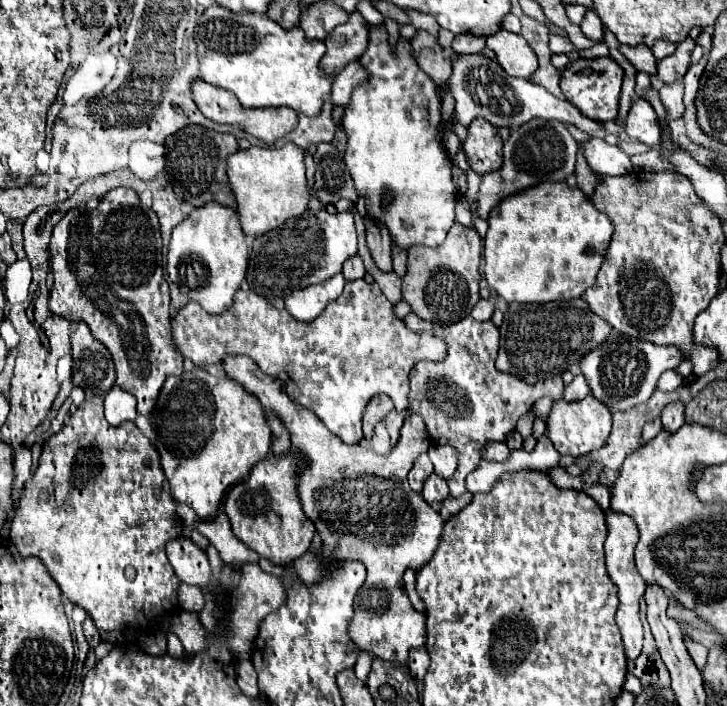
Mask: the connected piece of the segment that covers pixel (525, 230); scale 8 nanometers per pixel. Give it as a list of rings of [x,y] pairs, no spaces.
[[[567,182],[537,184],[535,188],[527,188],[527,190],[519,192],[519,194],[515,194],[515,196],[507,196],[507,200],[503,200],[499,206],[493,208],[493,212],[489,216],[489,230],[487,230],[487,236],[485,236],[485,268],[483,268],[485,280],[487,280],[489,288],[495,290],[499,296],[503,296],[509,304],[511,302],[517,302],[517,304],[529,304],[529,302],[543,304],[543,302],[553,302],[553,300],[579,298],[595,282],[595,276],[597,276],[597,272],[601,268],[601,262],[603,262],[603,256],[605,256],[605,250],[607,250],[611,234],[613,234],[611,220],[603,212],[595,210],[591,200],[587,196],[583,196],[583,192],[577,186],[569,186]]]

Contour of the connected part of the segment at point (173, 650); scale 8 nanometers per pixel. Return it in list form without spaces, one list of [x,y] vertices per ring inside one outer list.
[[[167,632],[167,652],[169,652],[171,656],[175,656],[175,658],[179,658],[179,656],[185,654],[183,644],[177,640],[177,636],[175,636],[173,632]]]

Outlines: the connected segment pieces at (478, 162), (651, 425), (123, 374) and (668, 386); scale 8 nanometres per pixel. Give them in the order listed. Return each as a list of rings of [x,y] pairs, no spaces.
[[[473,120],[467,128],[467,140],[463,144],[469,168],[477,174],[487,174],[503,164],[503,142],[497,128],[487,120]]]
[[[656,418],[651,422],[645,424],[642,430],[642,439],[644,442],[649,442],[662,430],[662,423],[660,418]]]
[[[115,188],[111,192],[107,192],[97,208],[71,208],[63,220],[53,228],[51,234],[51,242],[49,242],[49,256],[51,256],[51,274],[53,274],[53,286],[51,286],[51,296],[49,296],[49,310],[55,316],[61,316],[73,324],[85,322],[93,334],[95,340],[99,340],[113,356],[113,364],[117,370],[117,386],[129,394],[133,394],[137,398],[137,412],[141,414],[151,414],[151,408],[155,408],[155,400],[159,396],[159,388],[163,386],[167,376],[179,376],[181,368],[183,368],[183,356],[179,356],[179,352],[175,352],[175,348],[171,348],[171,340],[167,340],[167,332],[169,332],[169,318],[171,318],[171,306],[169,306],[169,284],[163,278],[163,252],[161,252],[163,244],[161,244],[161,234],[159,234],[159,220],[157,214],[151,208],[145,208],[139,202],[139,196],[129,190],[129,188]]]
[[[675,370],[665,371],[659,378],[657,388],[661,391],[673,391],[685,383],[684,377],[680,376]]]

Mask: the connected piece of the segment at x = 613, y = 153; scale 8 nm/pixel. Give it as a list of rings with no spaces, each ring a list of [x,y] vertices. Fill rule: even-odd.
[[[589,138],[587,142],[581,144],[581,148],[587,164],[597,174],[623,176],[633,170],[629,156],[619,146],[611,146],[601,138]]]

